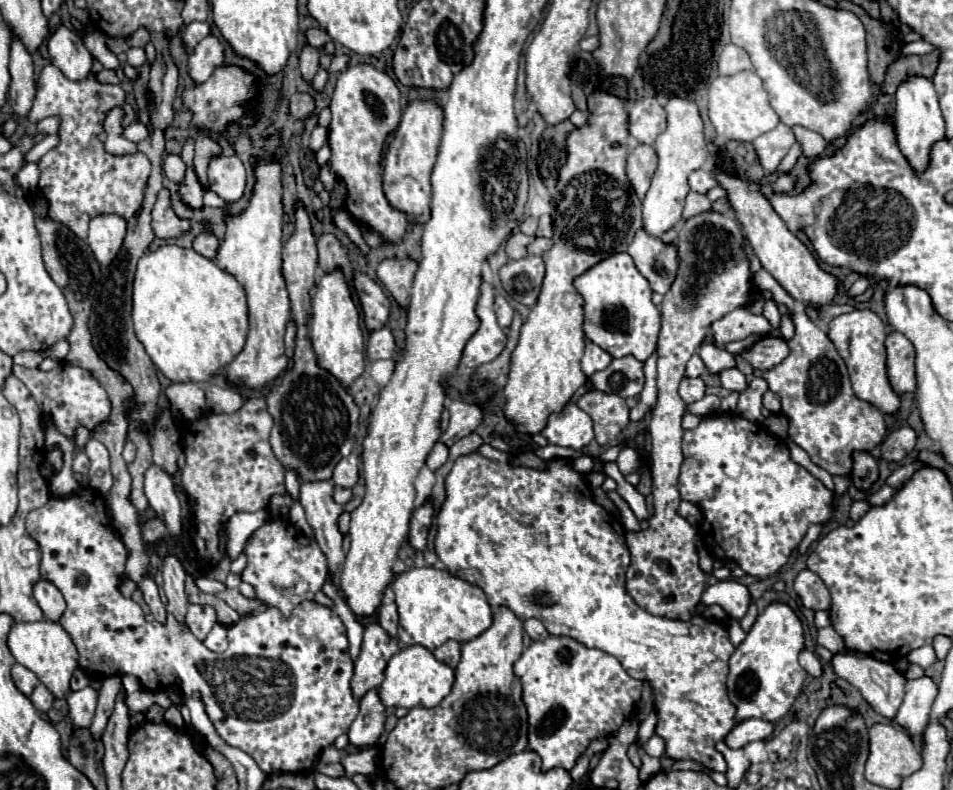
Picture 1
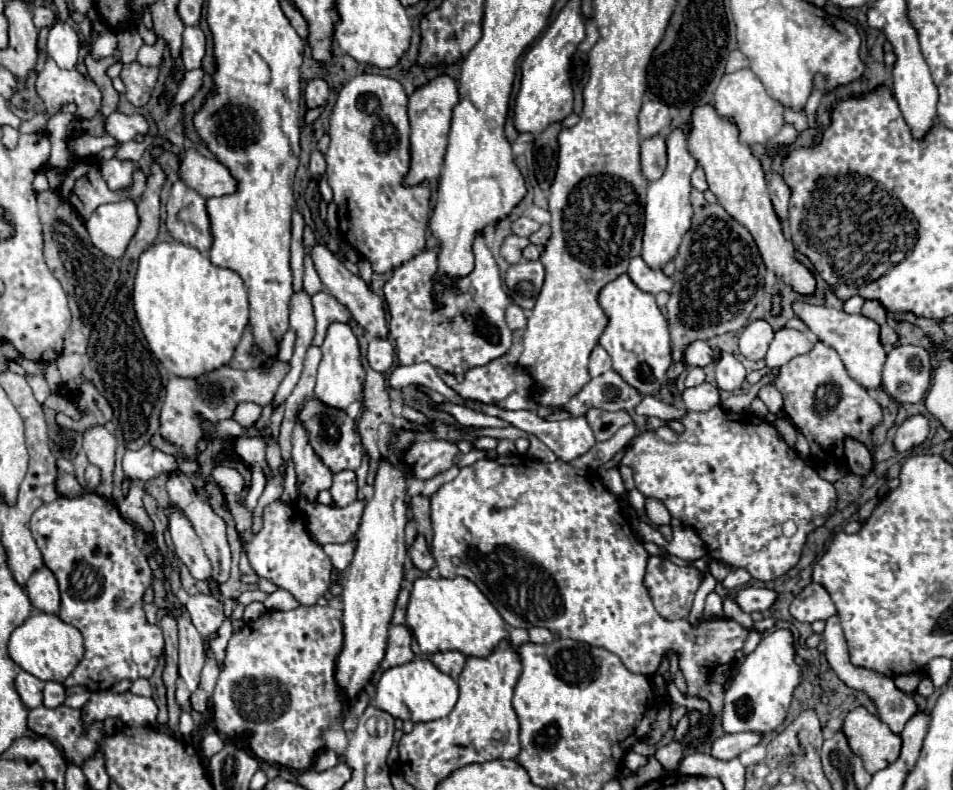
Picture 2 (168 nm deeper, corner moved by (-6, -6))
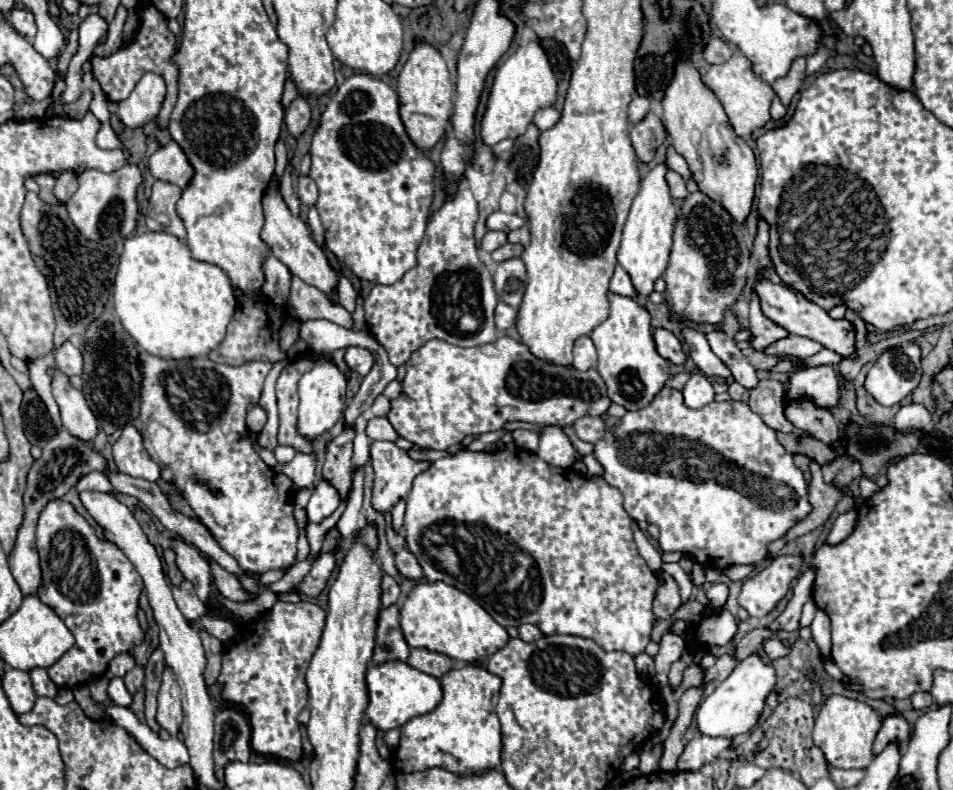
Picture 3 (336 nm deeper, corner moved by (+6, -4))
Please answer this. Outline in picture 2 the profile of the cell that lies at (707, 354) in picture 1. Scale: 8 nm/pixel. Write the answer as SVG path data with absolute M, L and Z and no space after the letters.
M694 341L688 345L684 359L690 367L706 367L714 363L714 351L706 341Z

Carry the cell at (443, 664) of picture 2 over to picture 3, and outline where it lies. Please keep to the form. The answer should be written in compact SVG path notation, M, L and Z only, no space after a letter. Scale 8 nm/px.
M412 649L410 657L408 657L408 665L440 679L444 673L448 673L452 669L452 659L442 653L428 651L428 649Z

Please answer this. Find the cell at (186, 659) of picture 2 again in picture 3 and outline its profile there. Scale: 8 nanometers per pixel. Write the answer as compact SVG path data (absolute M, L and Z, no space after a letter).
M166 667L162 677L162 687L158 693L158 713L156 721L162 729L166 729L172 737L178 735L182 723L182 705L180 705L180 685L176 675Z

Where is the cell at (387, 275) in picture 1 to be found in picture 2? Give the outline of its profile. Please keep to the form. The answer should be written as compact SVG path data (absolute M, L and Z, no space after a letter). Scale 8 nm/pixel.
M476 237L474 257L474 271L458 281L460 291L446 289L438 295L438 301L444 303L442 309L434 309L432 303L436 249L422 251L392 271L392 277L384 285L384 297L390 313L390 339L396 343L402 365L426 361L444 373L464 375L464 371L488 365L492 359L508 353L512 345L512 331L504 321L508 297L502 289L498 265L484 243L484 237Z

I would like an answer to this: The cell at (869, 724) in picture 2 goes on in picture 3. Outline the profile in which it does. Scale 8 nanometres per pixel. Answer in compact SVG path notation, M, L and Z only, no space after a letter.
M830 695L816 717L812 739L814 745L822 749L830 767L866 769L872 761L872 743L876 733L880 731L880 725L882 717L870 705L856 699L848 699L844 695Z

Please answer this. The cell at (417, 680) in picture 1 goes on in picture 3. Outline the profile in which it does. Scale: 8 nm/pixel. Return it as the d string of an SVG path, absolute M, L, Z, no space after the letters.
M388 661L388 663L368 667L366 683L368 683L368 695L370 695L370 705L366 709L366 715L372 721L372 725L380 731L400 729L406 721L410 721L412 717L430 713L442 701L440 681L432 675L412 669L408 663L402 663L402 661Z

